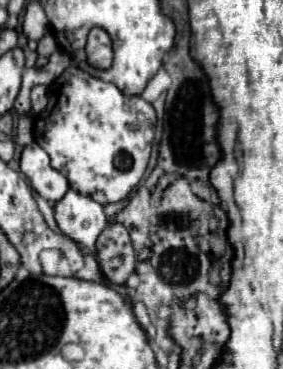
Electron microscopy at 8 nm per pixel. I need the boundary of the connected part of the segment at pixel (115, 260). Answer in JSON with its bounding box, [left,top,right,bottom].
[97,222,137,286]

